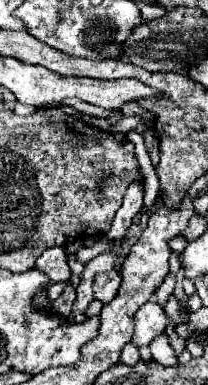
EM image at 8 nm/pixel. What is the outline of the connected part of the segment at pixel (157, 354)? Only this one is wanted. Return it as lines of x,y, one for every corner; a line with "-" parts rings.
158,336
156,340
152,340
150,342
150,352
152,352
152,358
156,362
160,362
162,366
176,366
178,364
178,356
170,346
168,336

